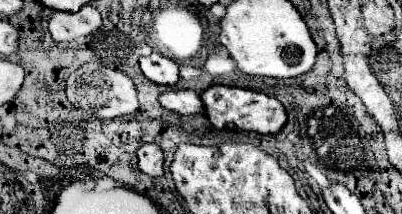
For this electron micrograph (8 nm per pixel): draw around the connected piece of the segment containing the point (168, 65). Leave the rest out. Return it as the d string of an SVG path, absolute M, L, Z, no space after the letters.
M150 54L146 58L140 60L140 68L144 72L144 76L156 84L166 84L166 86L174 86L180 80L180 70L178 64L162 54Z

